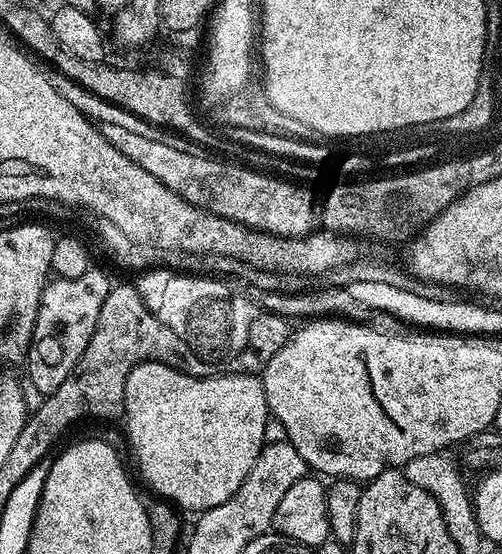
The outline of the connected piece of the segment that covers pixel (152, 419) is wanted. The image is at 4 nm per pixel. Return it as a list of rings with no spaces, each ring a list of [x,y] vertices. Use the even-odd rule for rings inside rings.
[[[140,361],[126,376],[123,417],[128,418],[128,442],[136,453],[136,462],[145,480],[156,489],[153,491],[181,511],[203,512],[226,504],[242,488],[242,480],[246,480],[266,444],[264,433],[270,415],[263,381],[257,375],[255,378],[241,372],[213,375],[213,378],[195,378],[192,372],[174,366]]]

